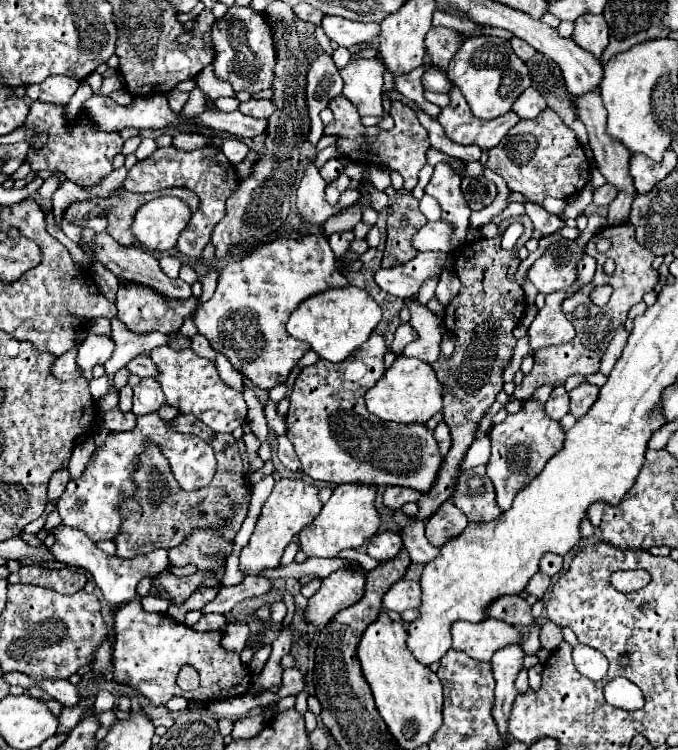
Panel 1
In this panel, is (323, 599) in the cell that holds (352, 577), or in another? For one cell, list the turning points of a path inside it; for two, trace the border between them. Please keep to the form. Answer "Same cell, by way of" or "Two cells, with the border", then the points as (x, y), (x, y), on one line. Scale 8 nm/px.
Same cell, by way of (339, 590)

